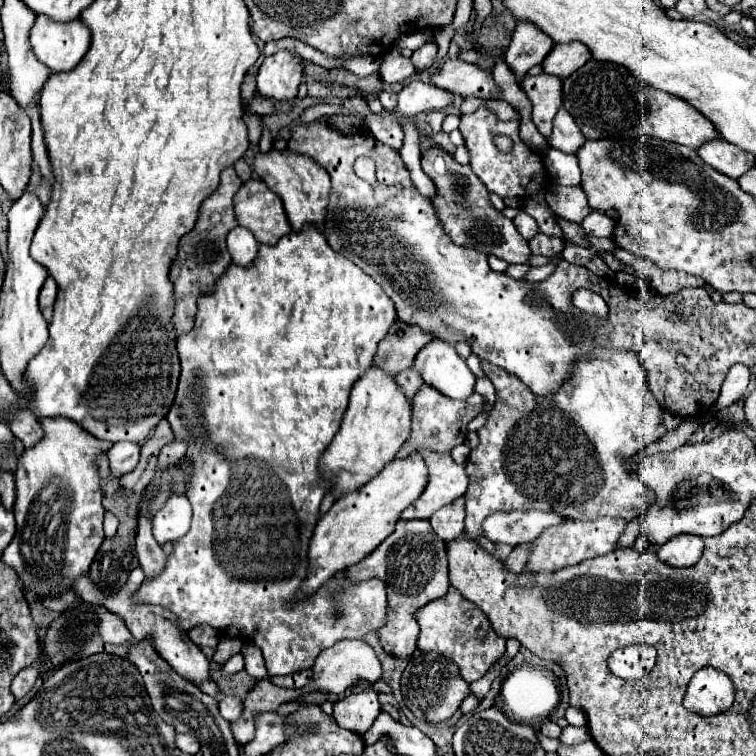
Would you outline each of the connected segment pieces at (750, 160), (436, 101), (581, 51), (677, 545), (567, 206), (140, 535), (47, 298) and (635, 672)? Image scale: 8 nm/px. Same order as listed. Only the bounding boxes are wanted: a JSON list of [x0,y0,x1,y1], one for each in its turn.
[[699,139,755,179],[397,79,455,117],[541,43,591,79],[657,535,703,567],[545,185,589,223],[137,517,167,577],[39,277,57,321],[609,645,657,679]]

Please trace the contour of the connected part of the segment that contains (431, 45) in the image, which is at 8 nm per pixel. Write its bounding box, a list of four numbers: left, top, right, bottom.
[411,29,437,69]

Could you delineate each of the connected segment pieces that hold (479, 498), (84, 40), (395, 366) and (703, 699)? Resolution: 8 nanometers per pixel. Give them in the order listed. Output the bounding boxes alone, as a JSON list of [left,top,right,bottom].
[[465,349,667,535],[29,15,91,73],[373,321,433,377],[685,667,735,715]]

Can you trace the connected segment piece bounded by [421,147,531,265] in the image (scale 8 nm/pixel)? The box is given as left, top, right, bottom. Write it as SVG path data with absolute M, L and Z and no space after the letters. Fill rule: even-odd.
M433 147L429 153L425 153L421 159L421 165L423 165L423 171L433 179L433 183L437 187L433 205L437 209L443 229L453 239L453 243L479 249L487 255L497 255L497 257L505 259L507 263L529 265L531 249L529 249L527 241L519 235L513 221L507 219L501 211L497 211L491 205L487 187L475 177L471 167L459 165L449 153L441 151L439 147Z

